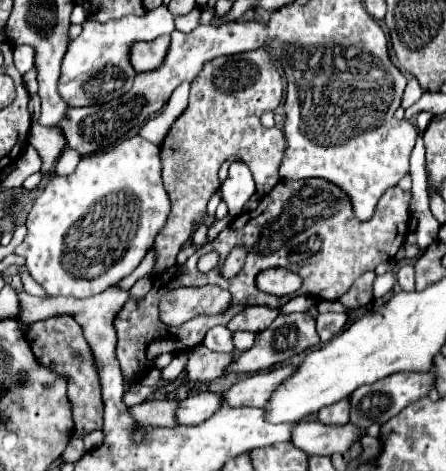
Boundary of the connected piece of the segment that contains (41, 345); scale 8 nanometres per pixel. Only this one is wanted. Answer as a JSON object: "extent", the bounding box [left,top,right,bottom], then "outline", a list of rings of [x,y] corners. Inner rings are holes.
{"extent":[25,315,103,433],"outline":[[[61,315],[51,317],[45,321],[31,323],[25,339],[31,345],[31,351],[39,365],[45,365],[59,375],[67,377],[69,381],[69,399],[73,405],[73,419],[75,429],[81,433],[89,433],[93,429],[101,429],[103,425],[103,403],[101,403],[101,389],[97,379],[97,369],[89,351],[89,345],[81,333],[81,327],[75,323],[73,317]]]}

